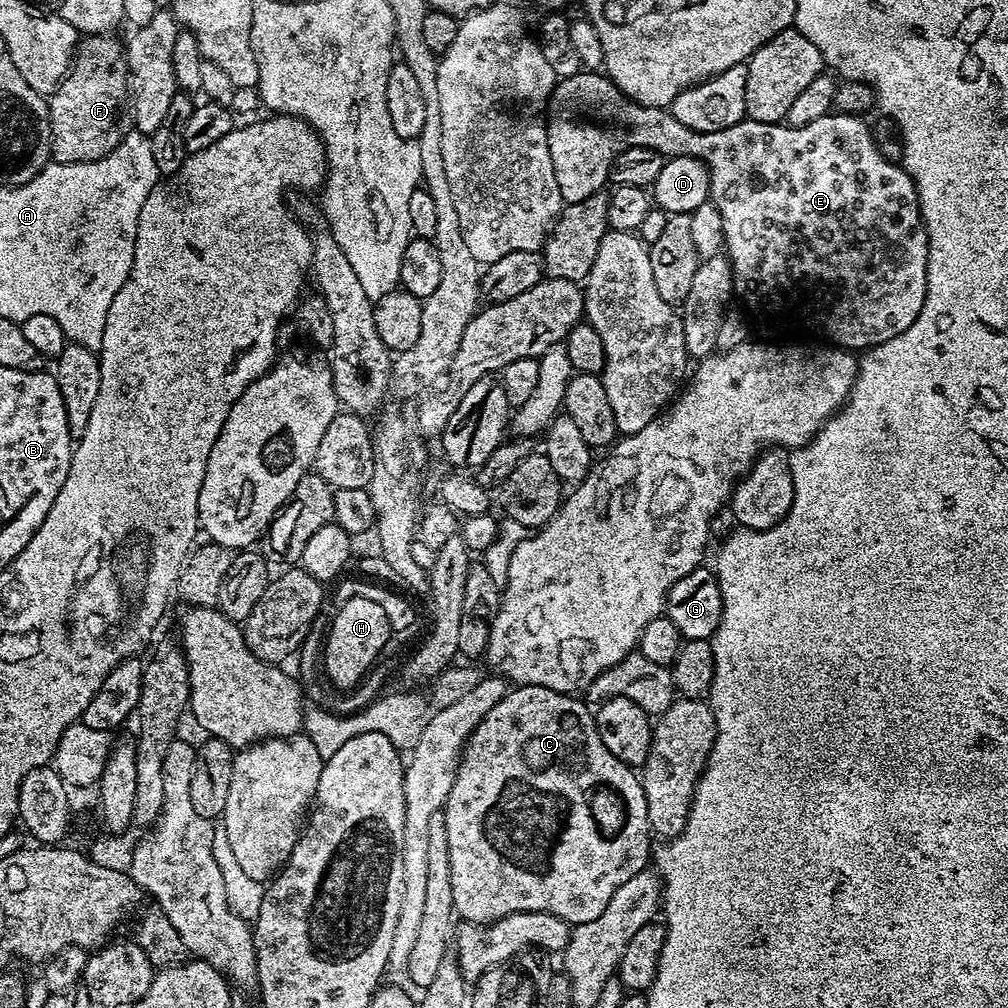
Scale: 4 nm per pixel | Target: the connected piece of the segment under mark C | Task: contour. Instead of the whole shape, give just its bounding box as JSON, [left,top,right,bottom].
[442,684,650,926]

